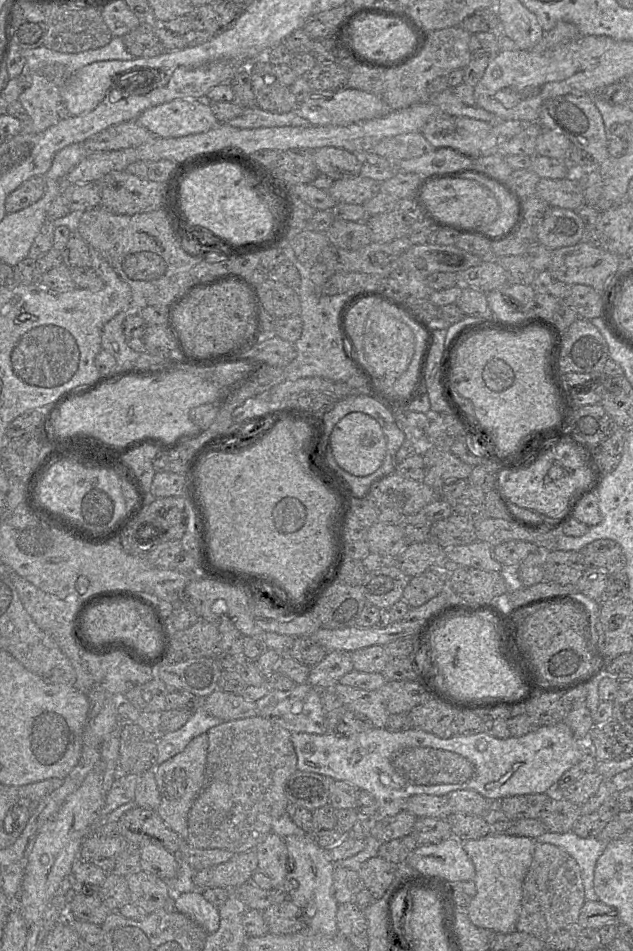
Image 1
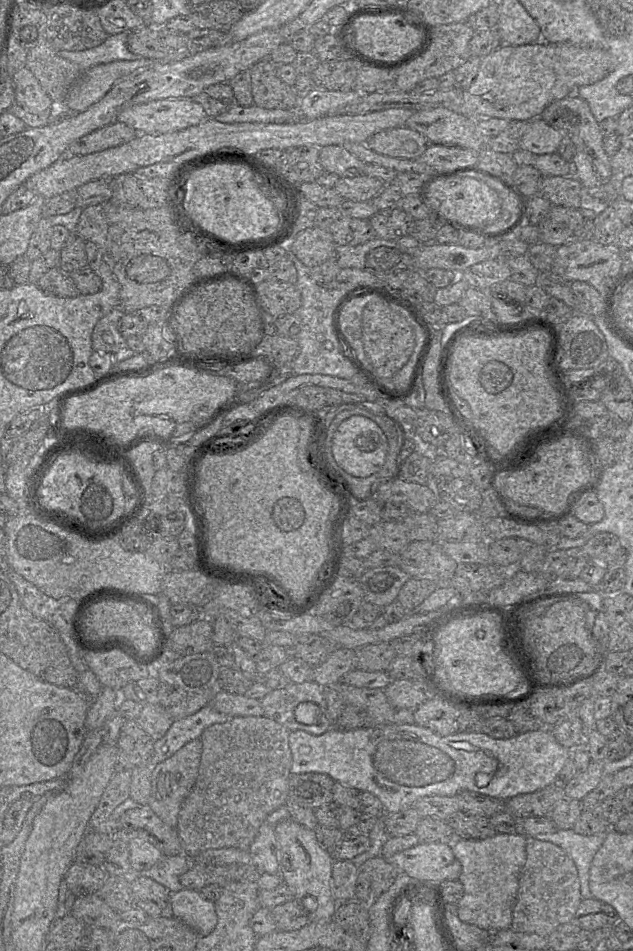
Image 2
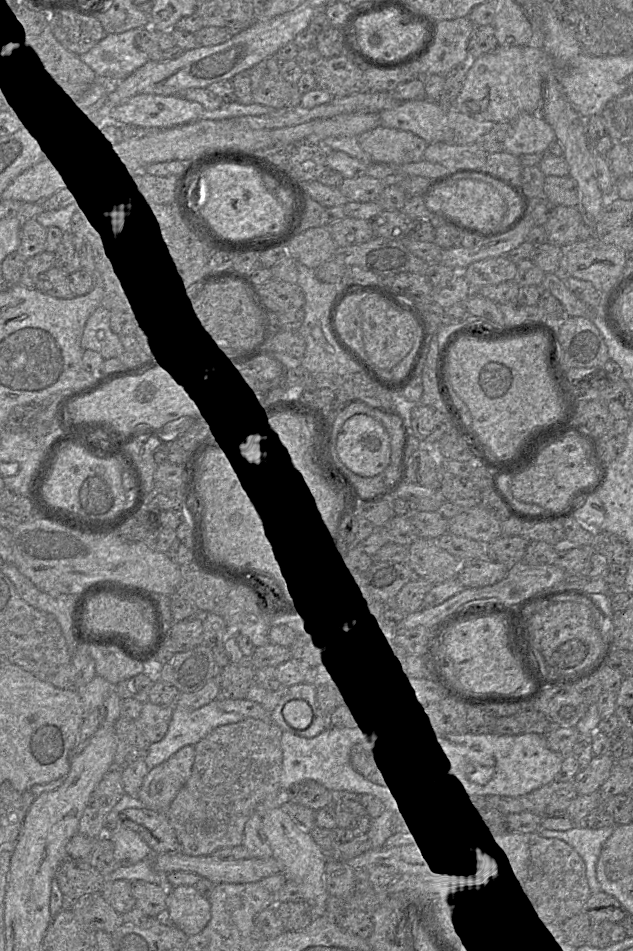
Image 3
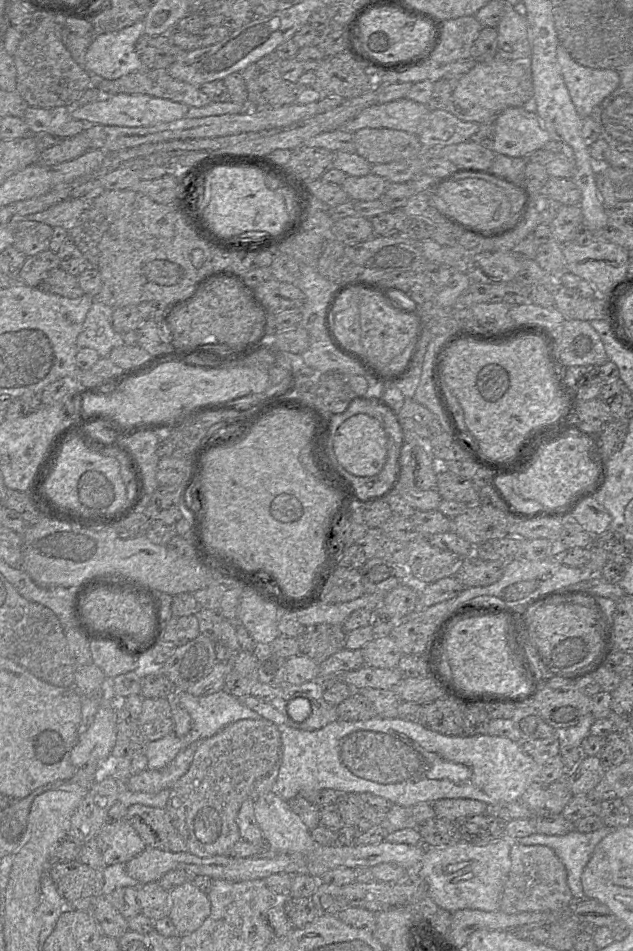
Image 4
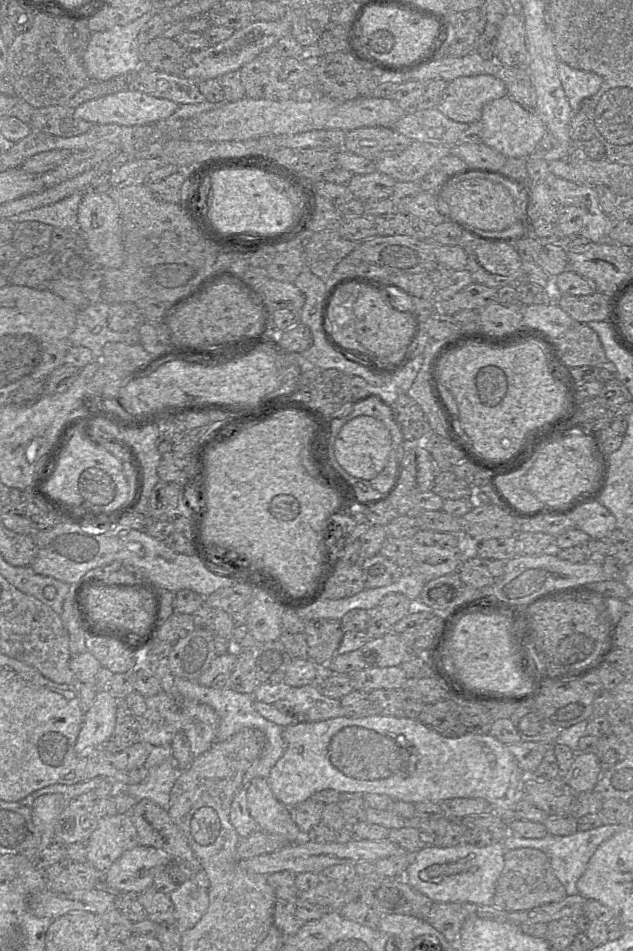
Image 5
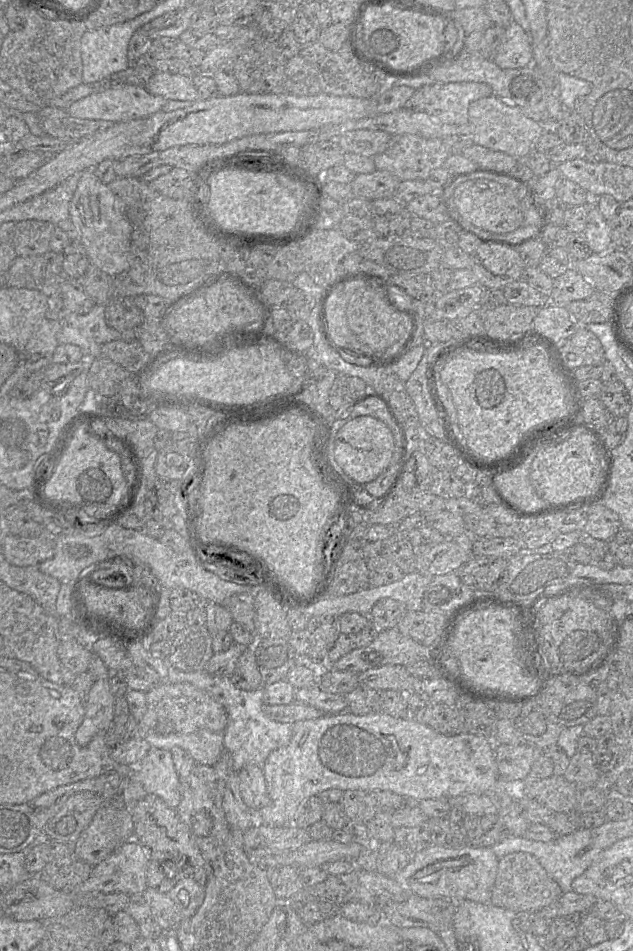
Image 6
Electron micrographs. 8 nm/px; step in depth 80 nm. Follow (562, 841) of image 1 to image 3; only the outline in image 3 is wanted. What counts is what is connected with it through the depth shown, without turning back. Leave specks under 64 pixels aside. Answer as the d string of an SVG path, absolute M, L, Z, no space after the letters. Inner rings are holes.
M574 825L565 831L543 830L535 832L542 838L561 840L578 853L584 864L588 886L591 894L593 894L593 892L600 892L600 886L595 874L599 852L602 844L612 833L614 826L609 825L599 829L585 829Z

